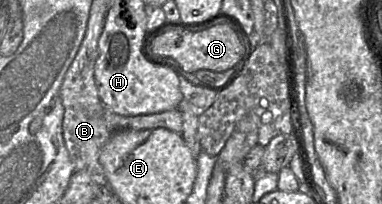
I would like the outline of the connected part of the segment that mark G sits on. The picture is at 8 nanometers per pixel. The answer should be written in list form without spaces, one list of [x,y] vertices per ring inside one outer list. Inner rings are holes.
[[[220,24],[199,32],[167,31],[154,40],[151,51],[157,58],[172,59],[184,73],[196,74],[199,70],[230,72],[243,55],[243,43],[229,25]]]

